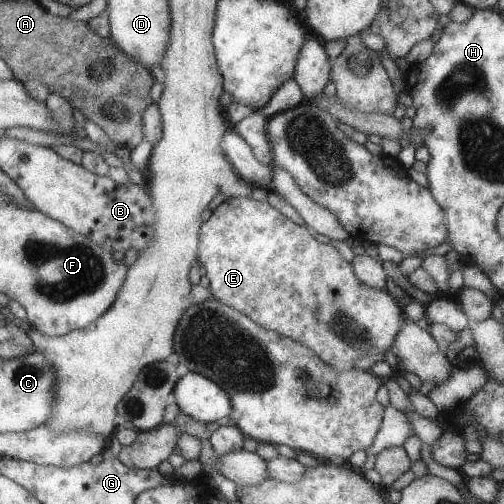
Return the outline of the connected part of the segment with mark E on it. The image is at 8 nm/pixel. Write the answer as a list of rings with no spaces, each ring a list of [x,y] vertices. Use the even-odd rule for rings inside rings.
[[[227,197],[224,202],[221,202],[214,210],[211,211],[209,218],[201,223],[199,227],[199,236],[197,244],[196,262],[203,266],[207,280],[209,280],[209,291],[219,302],[223,302],[230,306],[233,310],[237,310],[241,314],[250,318],[255,324],[263,326],[264,329],[275,331],[277,334],[285,338],[291,338],[293,342],[299,342],[301,346],[305,346],[311,350],[321,362],[325,362],[327,366],[331,366],[333,370],[361,370],[371,372],[371,366],[376,362],[385,360],[384,354],[387,350],[392,351],[393,338],[399,328],[401,328],[401,319],[405,317],[400,304],[386,289],[377,290],[365,286],[363,282],[354,275],[351,263],[330,243],[318,242],[309,234],[309,230],[302,226],[293,223],[290,219],[283,216],[277,209],[271,207],[267,201],[257,201],[252,197]]]

